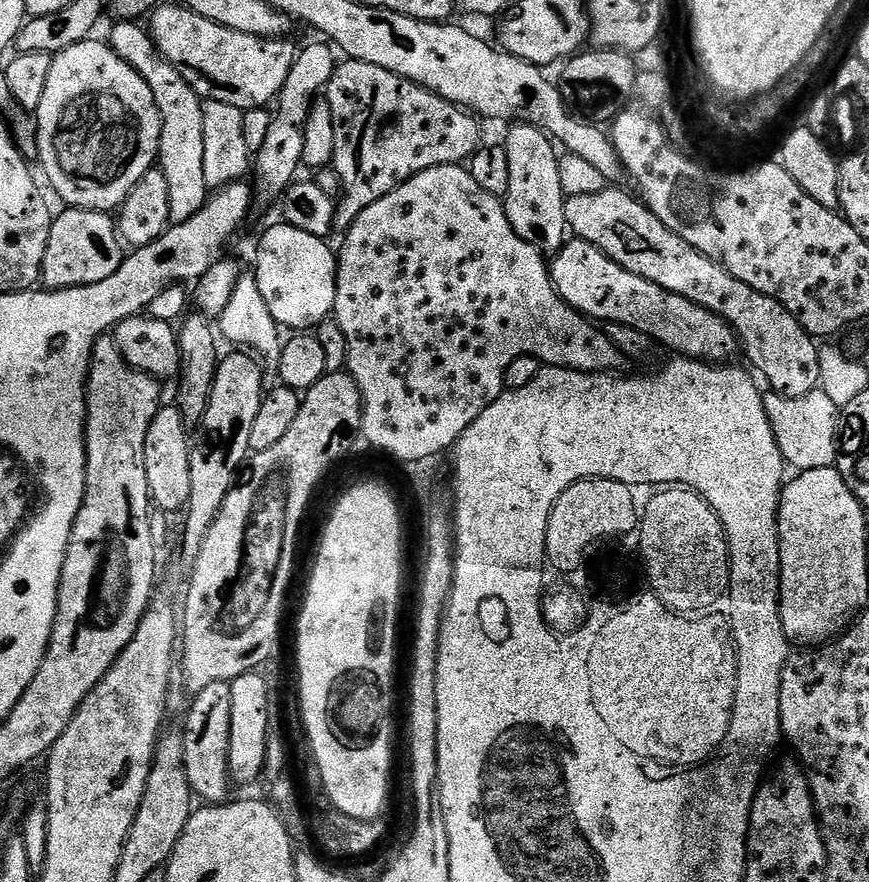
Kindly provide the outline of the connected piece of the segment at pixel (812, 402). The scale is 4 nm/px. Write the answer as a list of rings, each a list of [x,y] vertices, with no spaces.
[[[817,388],[800,398],[786,398],[770,392],[764,396],[764,409],[785,463],[795,471],[824,469],[835,465],[838,455],[840,408]]]

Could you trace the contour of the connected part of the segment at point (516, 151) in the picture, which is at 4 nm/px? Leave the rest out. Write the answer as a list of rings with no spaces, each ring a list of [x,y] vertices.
[[[516,122],[509,128],[512,129],[509,130],[508,137],[502,140],[502,147],[508,151],[510,162],[510,186],[502,198],[506,218],[518,238],[530,242],[541,253],[555,254],[566,243],[566,197],[562,190],[562,178],[558,178],[560,162],[557,145],[551,136],[529,124]]]

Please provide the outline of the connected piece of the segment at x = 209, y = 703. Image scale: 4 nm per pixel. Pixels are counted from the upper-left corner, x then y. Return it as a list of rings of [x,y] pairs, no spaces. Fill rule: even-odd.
[[[214,682],[191,697],[192,709],[188,721],[182,724],[184,733],[184,765],[193,793],[209,805],[223,804],[229,799],[230,777],[230,683]]]

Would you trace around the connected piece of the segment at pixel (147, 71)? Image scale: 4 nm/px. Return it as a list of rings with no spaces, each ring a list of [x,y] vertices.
[[[116,22],[110,43],[114,51],[131,66],[150,86],[160,115],[160,155],[158,167],[166,178],[170,190],[170,216],[172,224],[186,222],[200,212],[208,202],[210,189],[203,170],[203,128],[201,99],[194,89],[161,56],[151,35],[139,23]]]

